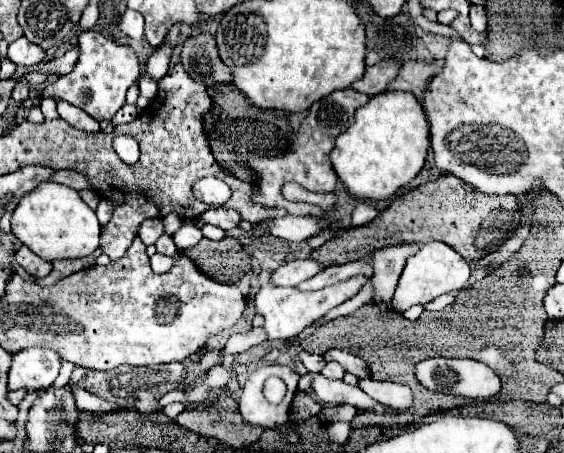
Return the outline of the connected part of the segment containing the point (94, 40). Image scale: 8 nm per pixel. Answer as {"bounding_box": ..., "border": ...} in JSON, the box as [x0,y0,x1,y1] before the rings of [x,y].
{"bounding_box":[41,31,139,121],"border":[[[85,31],[79,35],[79,59],[75,69],[53,83],[47,83],[41,93],[43,97],[63,99],[97,121],[113,119],[113,115],[125,105],[125,93],[139,79],[139,73],[139,59],[129,45],[121,45],[97,31]]]}

